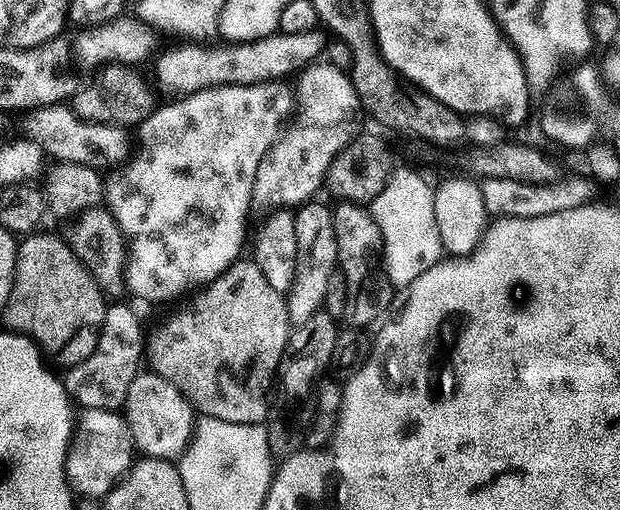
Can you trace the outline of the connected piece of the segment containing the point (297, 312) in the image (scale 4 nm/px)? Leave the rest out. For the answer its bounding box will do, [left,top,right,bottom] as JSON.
[286,199,338,327]

